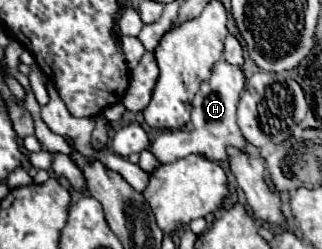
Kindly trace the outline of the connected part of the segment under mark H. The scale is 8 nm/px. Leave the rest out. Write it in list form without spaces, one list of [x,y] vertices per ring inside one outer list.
[[[220,61],[212,77],[200,85],[200,91],[196,93],[196,99],[192,101],[192,131],[172,131],[164,133],[162,137],[156,137],[150,145],[150,153],[158,159],[158,163],[174,163],[182,157],[188,157],[192,153],[204,155],[212,161],[226,163],[228,161],[228,147],[238,149],[240,153],[248,153],[248,141],[244,139],[242,131],[236,125],[236,109],[240,101],[240,91],[244,89],[244,75],[238,67]]]

